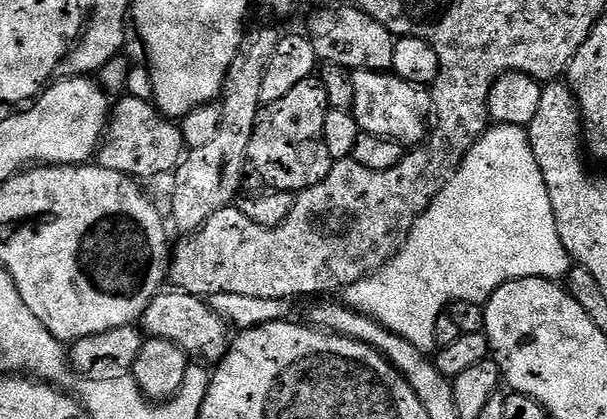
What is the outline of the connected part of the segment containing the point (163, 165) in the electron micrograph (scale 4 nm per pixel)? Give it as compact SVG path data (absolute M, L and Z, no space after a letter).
M124 95L114 101L97 162L105 170L117 170L132 178L174 173L185 156L182 127L168 118L150 100Z

